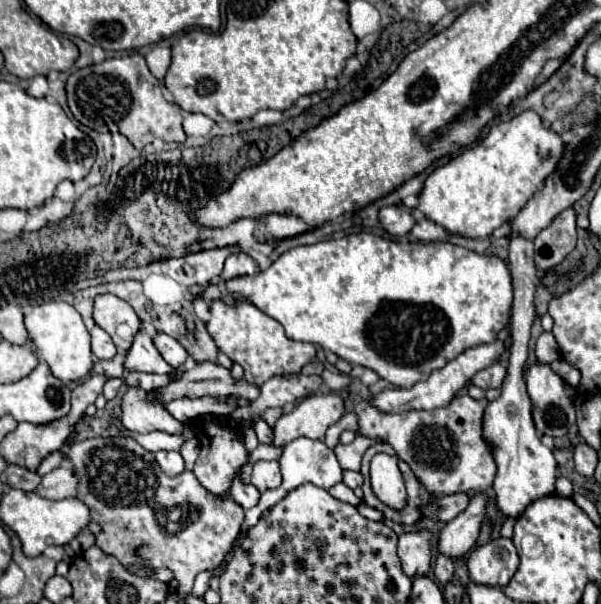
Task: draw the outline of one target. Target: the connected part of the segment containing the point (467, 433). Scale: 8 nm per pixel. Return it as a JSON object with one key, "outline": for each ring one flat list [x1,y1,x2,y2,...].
{"outline":[[455,396,449,406,435,410,409,410,401,414,385,414,375,410,369,402,359,402,353,412,359,420,357,434,365,438,381,438,391,444,397,458,407,462,415,472,415,478,433,496,457,494,457,492,483,492,491,488,497,464,493,460,491,446,483,440,481,420,487,400,473,400,471,396]]}

